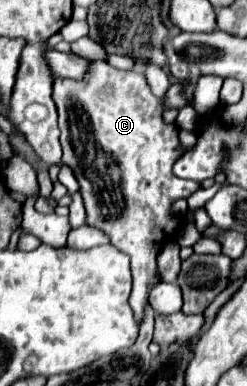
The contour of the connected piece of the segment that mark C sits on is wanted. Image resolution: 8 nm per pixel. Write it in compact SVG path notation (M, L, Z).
M92 60L86 78L54 78L54 102L58 108L58 124L62 130L62 164L70 166L74 176L78 178L80 194L86 208L86 224L102 230L110 238L112 246L130 256L134 284L130 306L134 310L136 322L142 324L150 288L160 282L158 254L164 242L178 236L178 230L182 226L182 218L174 216L172 204L180 198L188 198L200 188L194 180L178 178L172 172L174 162L182 154L186 154L186 148L180 146L176 124L166 124L162 114L158 114L158 98L150 92L144 72L116 70L104 60Z

